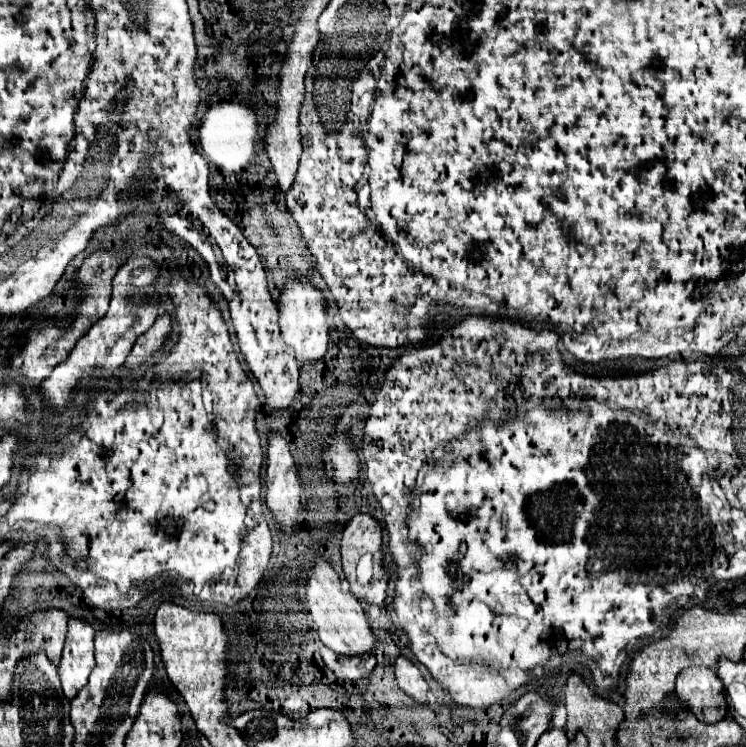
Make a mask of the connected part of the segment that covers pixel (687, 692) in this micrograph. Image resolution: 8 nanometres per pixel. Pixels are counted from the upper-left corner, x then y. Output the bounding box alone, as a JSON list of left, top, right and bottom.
[676,666,726,722]

